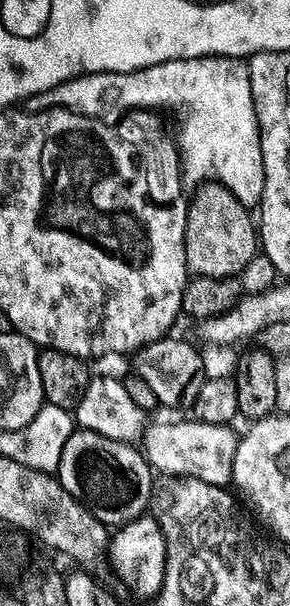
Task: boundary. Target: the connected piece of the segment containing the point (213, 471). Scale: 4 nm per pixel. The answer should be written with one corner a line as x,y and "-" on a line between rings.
186,419
186,421
169,421
166,425
150,424
143,434
143,452
146,461
158,474
170,477
194,477
203,479
203,483
208,485
228,486
233,478
233,459
235,457
235,447
239,437
232,433
229,425
216,425
215,423
203,423

